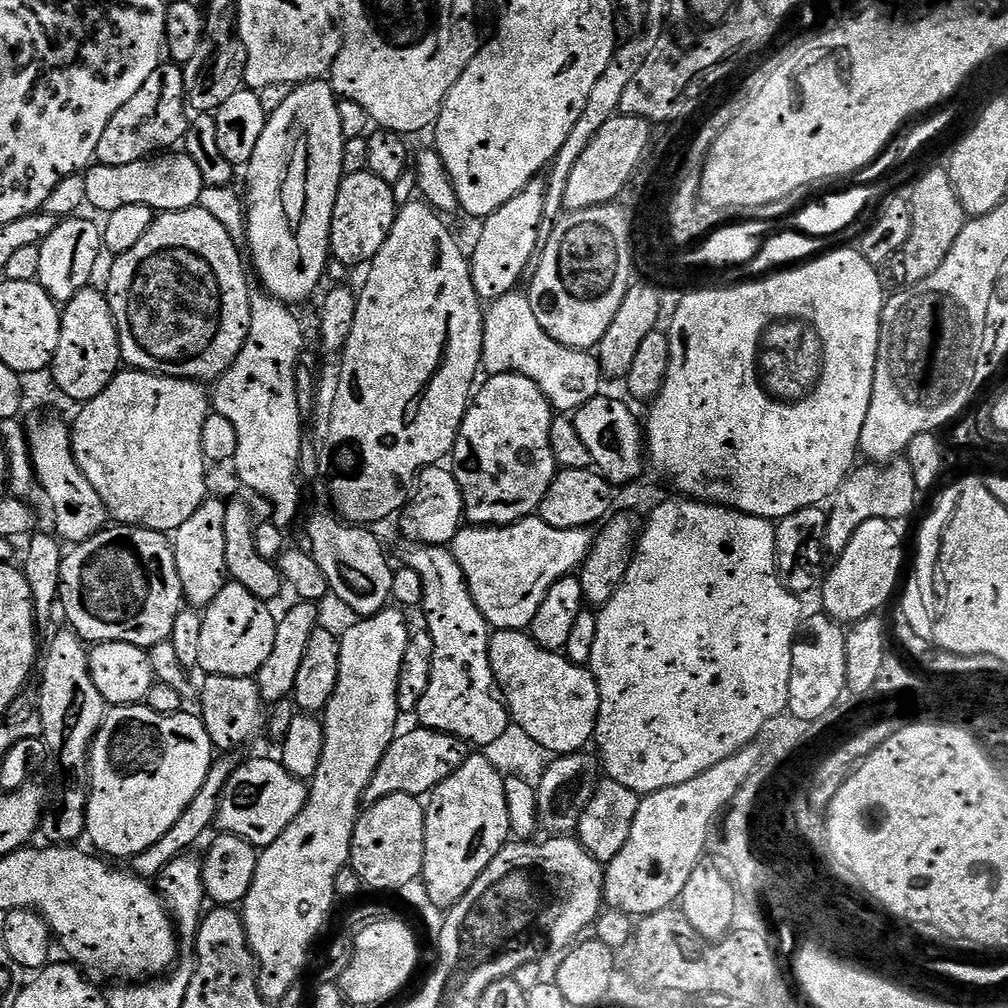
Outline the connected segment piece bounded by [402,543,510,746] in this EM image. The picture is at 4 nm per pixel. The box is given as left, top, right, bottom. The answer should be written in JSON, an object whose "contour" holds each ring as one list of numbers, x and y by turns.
{"contour":[[413,543,407,547,402,564,422,578,424,620,434,642,430,686,426,686,422,702,418,702,415,719,420,719,417,721,425,728,457,736,469,745,486,746,495,742,510,726,508,706,488,657,490,625,482,610,478,610,451,547]]}

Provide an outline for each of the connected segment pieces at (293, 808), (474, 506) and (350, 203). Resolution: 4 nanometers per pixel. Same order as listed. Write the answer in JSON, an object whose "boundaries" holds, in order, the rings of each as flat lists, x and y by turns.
{"boundaries":[[[279,759,248,760,237,766,226,782,220,796,216,824,221,833,242,838,257,850,269,848,274,838,278,838,278,834,298,818,302,806,306,806,308,801,308,790,309,785,291,776]],[[517,372,489,375,487,379,484,385,481,383,475,389,469,400,462,426,456,434,456,445,450,453,450,467,464,499,464,520,472,526,513,524,533,515,558,471,550,442,554,409,546,394,542,394,530,378]],[[367,170,341,180,330,226,331,255,335,260,347,266,364,266,382,250,382,242,386,242,398,211,398,199,392,192,395,192,393,185,382,182,382,178]]]}

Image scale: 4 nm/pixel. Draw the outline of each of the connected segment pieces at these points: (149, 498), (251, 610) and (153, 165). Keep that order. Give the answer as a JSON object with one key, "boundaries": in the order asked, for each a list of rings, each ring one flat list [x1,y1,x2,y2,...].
{"boundaries":[[[121,370,112,379,110,386,106,386,106,390,102,390,102,394,98,394,98,398,87,401,81,408,84,409,77,414,76,421,71,421,70,424,72,449,82,474,86,474,90,486,94,486,94,490,98,490,98,498,102,498,102,502,108,508,109,517,120,526,149,528,165,534,175,533,176,529,182,526,182,522,186,522,186,518,190,518,190,514,194,514,194,510,198,510,198,506,204,504,209,495,208,472,204,469,206,461,202,450,202,426,210,415,209,389,203,383,194,380,180,380,176,376,157,376,155,372]],[[235,582,225,583,223,590,203,609,202,638,198,641,199,671,210,676,229,676,230,678,252,678,258,670,262,670,262,662,270,658,270,650,274,650,274,634,276,633,277,617,265,601,254,598,246,586]],[[168,152,139,160,127,166,106,166,95,163,83,175,87,205,107,214,123,205,146,205,152,211,177,212,195,207,206,185,194,160,183,152]]]}

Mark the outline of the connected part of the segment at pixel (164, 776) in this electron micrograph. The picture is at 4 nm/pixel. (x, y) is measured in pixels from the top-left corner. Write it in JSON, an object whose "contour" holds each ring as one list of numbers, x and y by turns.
{"contour":[[147,703,113,707,105,715,88,758,90,787,86,836,97,848,93,849,105,857,117,856,127,861,154,846,154,842,182,818,182,810,194,802,202,790,202,782,206,782,206,774,212,769,213,759,212,739,206,734,206,726,199,715,192,713,191,716,188,710,175,712,172,716,158,714,150,710]]}

